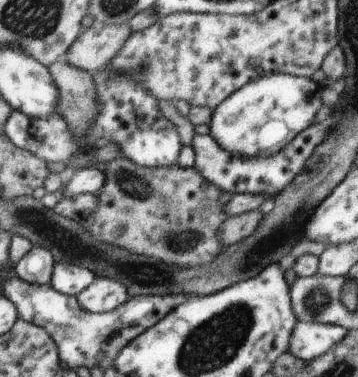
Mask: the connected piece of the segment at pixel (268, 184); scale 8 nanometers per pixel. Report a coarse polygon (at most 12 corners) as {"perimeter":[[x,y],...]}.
{"perimeter":[[328,122],[268,158],[232,156],[195,134],[194,168],[224,192],[277,195],[298,176]]}

